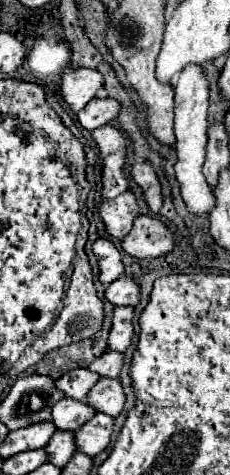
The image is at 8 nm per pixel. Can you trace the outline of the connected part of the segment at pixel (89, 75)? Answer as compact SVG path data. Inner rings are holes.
M66 69L62 77L62 95L74 113L84 109L104 87L104 77L96 69Z

